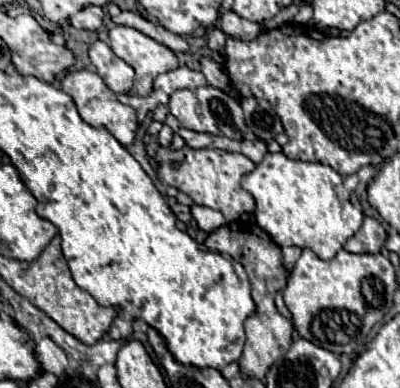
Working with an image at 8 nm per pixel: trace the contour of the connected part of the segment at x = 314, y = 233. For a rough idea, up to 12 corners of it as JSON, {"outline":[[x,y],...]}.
{"outline":[[266,153],[242,187],[278,245],[332,259],[374,175]]}

